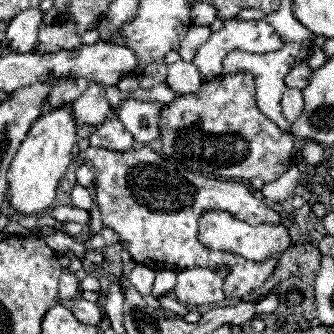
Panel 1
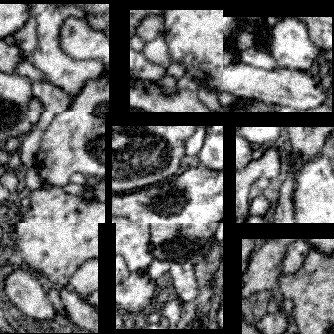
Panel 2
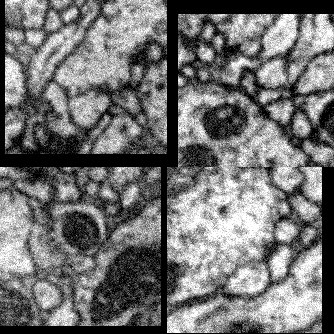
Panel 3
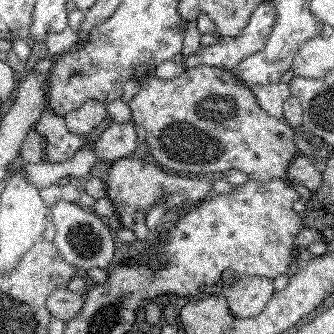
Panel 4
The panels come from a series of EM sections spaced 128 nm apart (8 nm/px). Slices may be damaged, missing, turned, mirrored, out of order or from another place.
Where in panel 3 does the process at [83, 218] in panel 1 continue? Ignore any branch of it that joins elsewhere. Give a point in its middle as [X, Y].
[108, 195]

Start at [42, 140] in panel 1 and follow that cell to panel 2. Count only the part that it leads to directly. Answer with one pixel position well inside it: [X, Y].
[319, 204]

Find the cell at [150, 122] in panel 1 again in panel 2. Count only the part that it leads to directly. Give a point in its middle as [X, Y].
[193, 144]

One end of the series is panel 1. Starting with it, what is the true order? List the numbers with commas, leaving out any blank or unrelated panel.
1, 2, 4, 3

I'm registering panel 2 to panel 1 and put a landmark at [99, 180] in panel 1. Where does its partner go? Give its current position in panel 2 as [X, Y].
[247, 195]

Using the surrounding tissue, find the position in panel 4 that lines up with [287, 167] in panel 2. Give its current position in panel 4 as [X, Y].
[59, 152]

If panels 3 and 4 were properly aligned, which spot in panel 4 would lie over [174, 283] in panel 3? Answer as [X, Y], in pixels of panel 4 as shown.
[187, 285]

